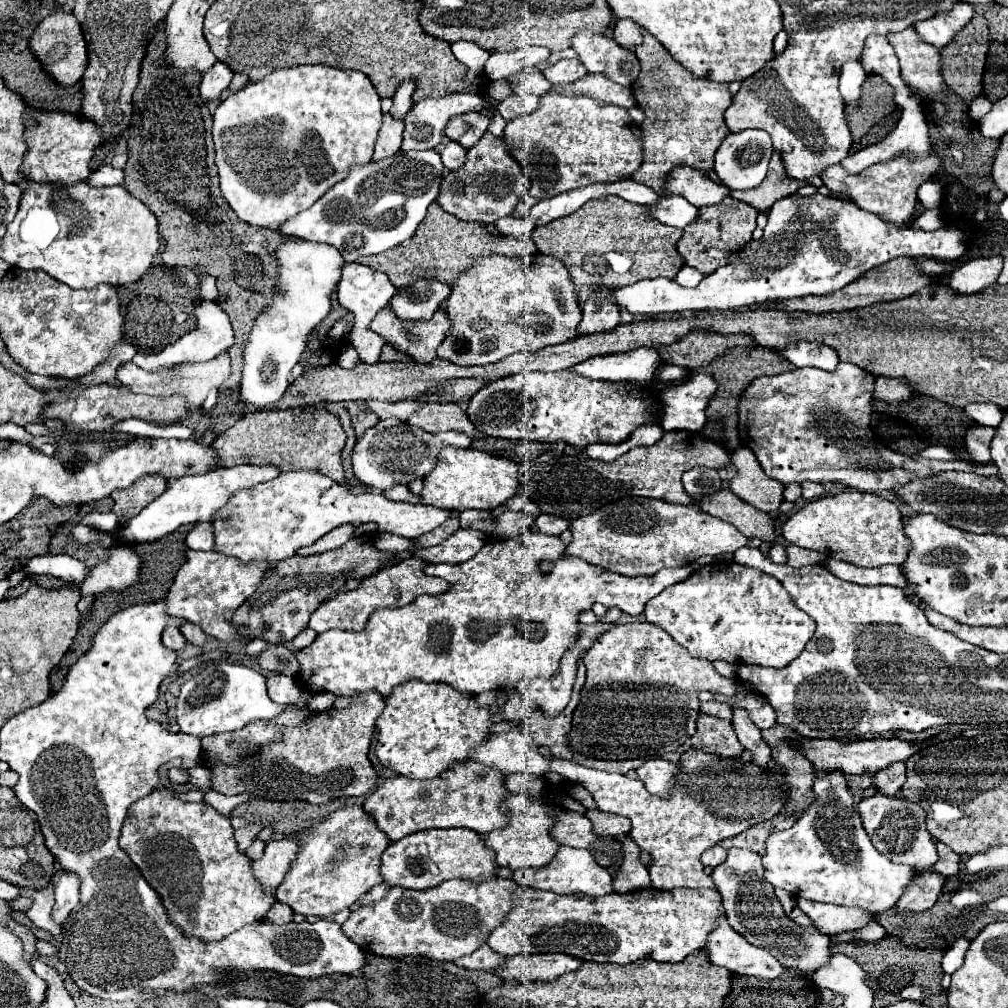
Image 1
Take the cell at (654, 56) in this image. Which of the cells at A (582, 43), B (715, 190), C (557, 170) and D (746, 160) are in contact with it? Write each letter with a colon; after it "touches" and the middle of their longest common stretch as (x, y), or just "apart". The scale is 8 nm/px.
A: touches (639, 66)
B: touches (683, 165)
C: touches (641, 152)
D: touches (716, 150)

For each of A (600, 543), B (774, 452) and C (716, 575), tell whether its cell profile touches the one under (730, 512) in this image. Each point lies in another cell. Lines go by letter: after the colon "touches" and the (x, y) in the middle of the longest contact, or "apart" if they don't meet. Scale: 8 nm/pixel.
A: touches (723, 520)
B: apart
C: apart

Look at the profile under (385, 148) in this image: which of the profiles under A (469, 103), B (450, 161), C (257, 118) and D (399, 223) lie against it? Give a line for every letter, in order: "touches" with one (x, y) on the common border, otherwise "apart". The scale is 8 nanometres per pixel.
A: touches (402, 134)
B: apart
C: touches (376, 137)
D: touches (387, 158)

